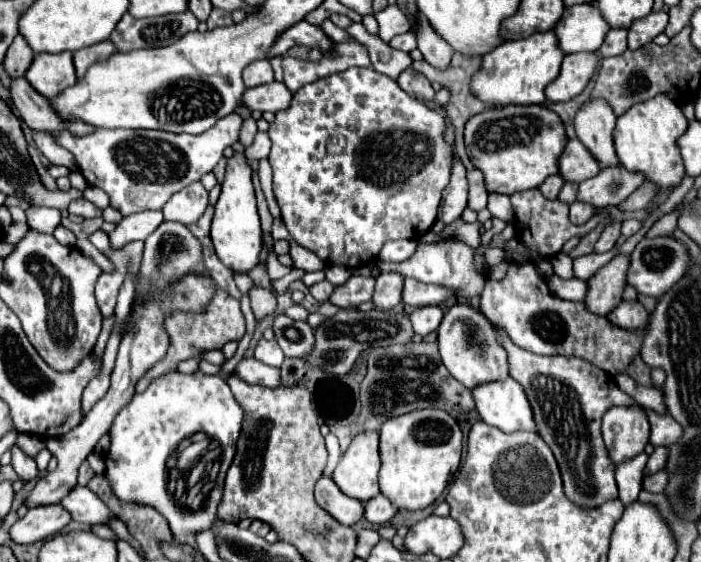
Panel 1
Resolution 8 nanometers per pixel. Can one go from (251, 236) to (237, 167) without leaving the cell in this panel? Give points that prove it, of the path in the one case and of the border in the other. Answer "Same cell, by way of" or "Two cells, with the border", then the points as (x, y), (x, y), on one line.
Same cell, by way of (245, 240), (241, 208)

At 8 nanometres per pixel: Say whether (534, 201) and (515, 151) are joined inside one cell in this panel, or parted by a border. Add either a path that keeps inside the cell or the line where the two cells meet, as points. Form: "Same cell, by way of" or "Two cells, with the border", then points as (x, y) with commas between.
Two cells, with the border (510, 196), (513, 193), (519, 191), (528, 191), (529, 189), (539, 188)

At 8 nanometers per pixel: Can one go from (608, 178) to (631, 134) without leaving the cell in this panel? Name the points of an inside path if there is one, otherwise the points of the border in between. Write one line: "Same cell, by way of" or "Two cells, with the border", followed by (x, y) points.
Two cells, with the border (620, 162), (631, 171), (643, 172), (644, 176), (646, 177), (646, 180)

